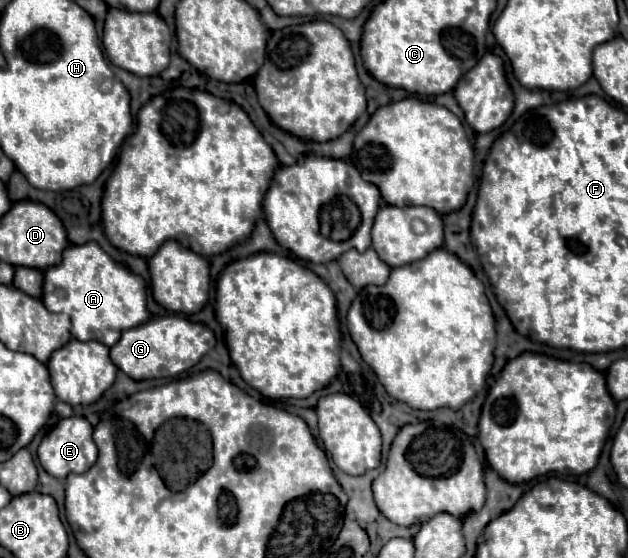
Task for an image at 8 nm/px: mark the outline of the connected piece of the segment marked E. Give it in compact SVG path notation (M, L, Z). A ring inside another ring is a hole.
M84 417L62 419L42 439L42 443L38 447L38 459L40 459L40 465L46 469L46 473L56 477L56 479L66 479L68 473L88 471L98 459L98 449L96 449L96 443L92 441L92 425Z

